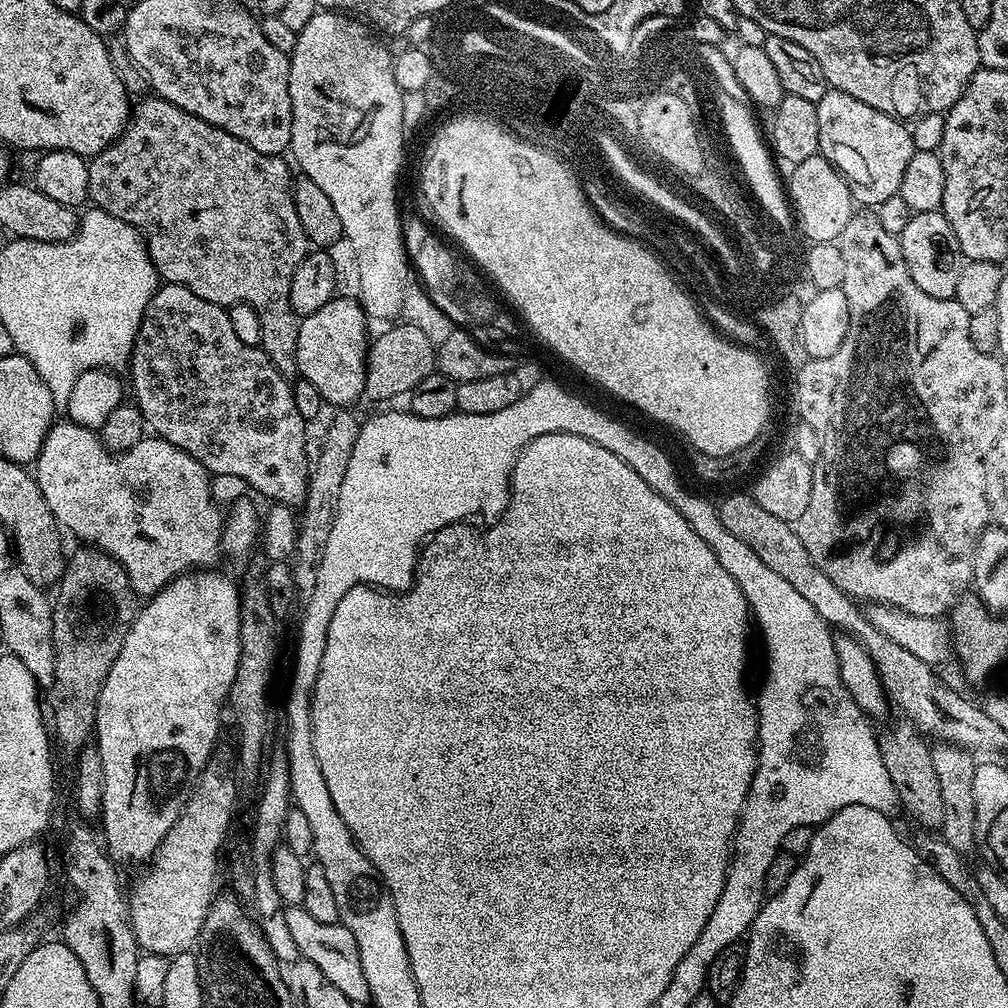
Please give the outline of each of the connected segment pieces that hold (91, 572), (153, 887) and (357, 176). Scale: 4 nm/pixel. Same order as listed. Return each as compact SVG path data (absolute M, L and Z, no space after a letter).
M82 546L73 555L69 555L57 594L52 602L53 612L53 646L55 648L55 678L54 684L47 693L50 700L50 722L52 730L60 742L64 753L74 756L80 748L89 743L96 724L97 700L102 686L105 684L106 674L121 652L122 642L129 632L133 618L138 611L138 598L132 588L125 568L112 556L105 554L95 546Z
M217 751L192 785L192 795L184 803L178 822L174 822L174 826L157 848L156 855L143 869L145 872L141 874L140 881L132 888L132 896L130 892L127 897L128 915L136 935L136 943L144 952L171 958L179 952L189 951L199 941L204 919L217 891L216 859L220 856L220 847L223 846L224 839L228 836L228 827L232 824L236 792L238 793L238 776L234 771L233 761L231 764L226 753Z
M317 10L314 18L302 26L302 30L296 34L296 45L290 54L288 65L290 66L290 106L292 107L292 143L290 156L295 167L303 175L311 178L316 185L326 193L326 198L334 205L338 218L342 222L344 240L352 247L352 256L356 259L356 284L360 287L358 299L363 307L365 316L376 320L393 321L401 315L401 308L405 293L410 288L408 272L410 276L410 261L407 252L404 251L404 235L400 229L401 209L396 209L396 183L400 180L400 167L404 164L404 139L406 133L402 124L402 98L398 82L394 82L394 70L392 69L392 56L383 43L379 44L370 31L369 25L353 18L351 15L335 10Z

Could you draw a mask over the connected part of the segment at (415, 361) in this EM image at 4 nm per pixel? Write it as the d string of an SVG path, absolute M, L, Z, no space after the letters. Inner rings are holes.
M396 322L380 337L373 339L368 346L366 362L366 382L364 396L372 400L392 400L395 396L407 397L422 382L422 378L433 375L437 371L436 350L429 338L405 322ZM393 327L393 328L390 328Z

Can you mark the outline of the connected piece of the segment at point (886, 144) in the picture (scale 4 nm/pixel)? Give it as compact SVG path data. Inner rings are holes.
M829 88L826 94L822 94L822 98L818 103L816 103L816 109L818 110L818 142L820 143L819 155L825 156L825 158L827 158L827 160L839 170L841 176L848 181L849 185L851 185L853 197L855 197L859 203L860 200L864 203L861 205L875 206L882 202L886 202L886 198L897 195L900 191L900 179L902 178L902 174L906 170L906 166L910 162L910 158L915 152L917 152L916 147L912 145L912 133L909 125L897 120L895 116L887 116L878 110L874 110L874 106L866 106L866 102L858 102L858 98L850 98L850 94L842 94L842 90L838 90L837 88Z

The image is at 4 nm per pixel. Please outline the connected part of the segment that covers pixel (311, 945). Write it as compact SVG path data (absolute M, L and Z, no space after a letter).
M303 905L285 907L286 924L303 959L314 962L326 978L338 987L338 990L350 998L353 1006L368 1004L372 999L370 986L366 982L366 973L362 971L362 954L358 954L358 942L344 924L324 923L315 921L306 913Z

